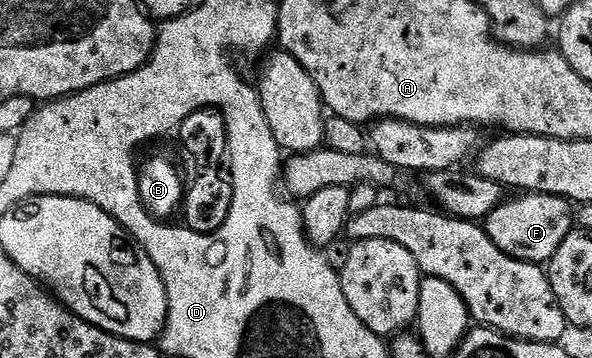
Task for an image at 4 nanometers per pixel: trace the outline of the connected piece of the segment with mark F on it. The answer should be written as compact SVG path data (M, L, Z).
M527 193L514 195L511 199L503 200L492 215L484 222L486 234L504 251L504 255L512 255L512 259L527 261L533 265L545 266L560 251L560 243L568 239L568 235L576 228L576 209L571 202L556 195L543 193Z

